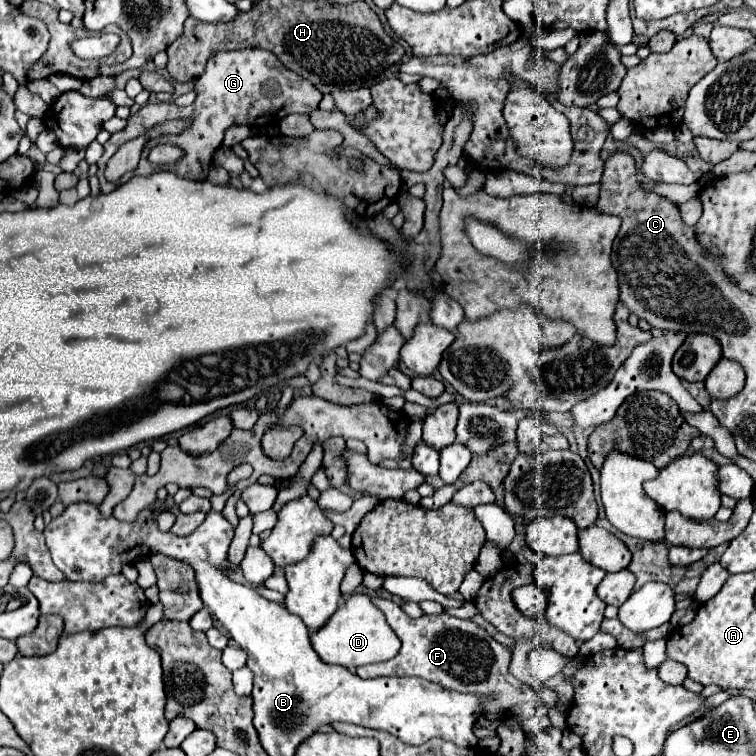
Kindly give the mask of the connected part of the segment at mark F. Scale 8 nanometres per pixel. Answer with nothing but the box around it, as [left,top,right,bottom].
[356,595,536,713]

